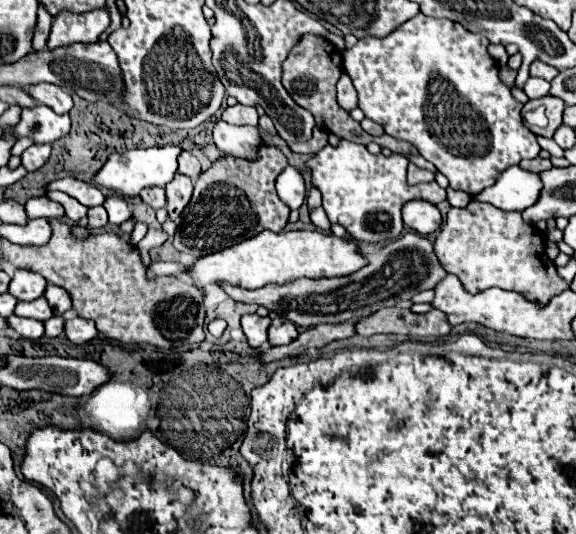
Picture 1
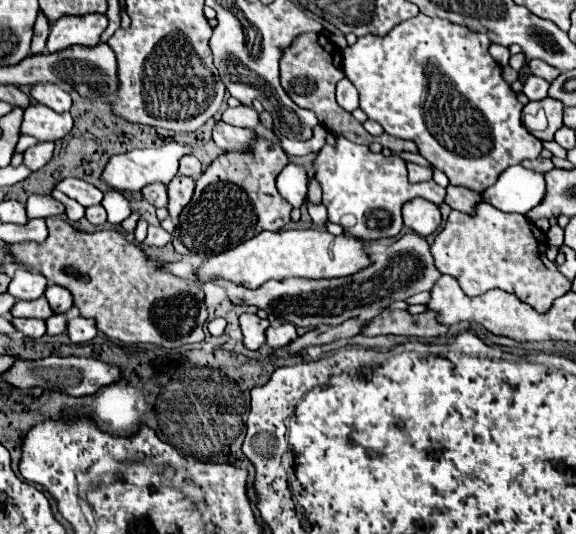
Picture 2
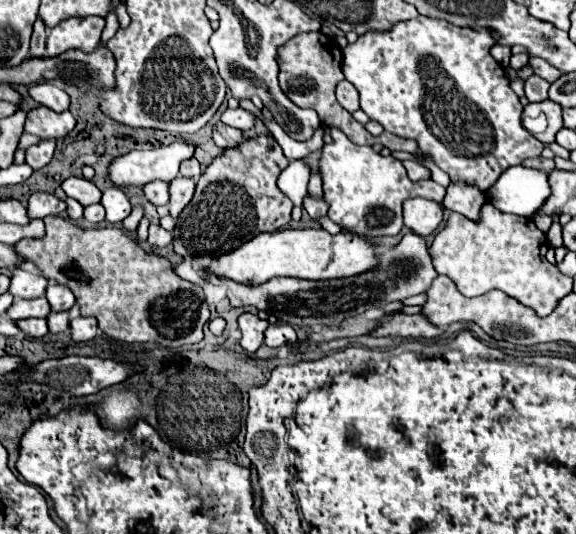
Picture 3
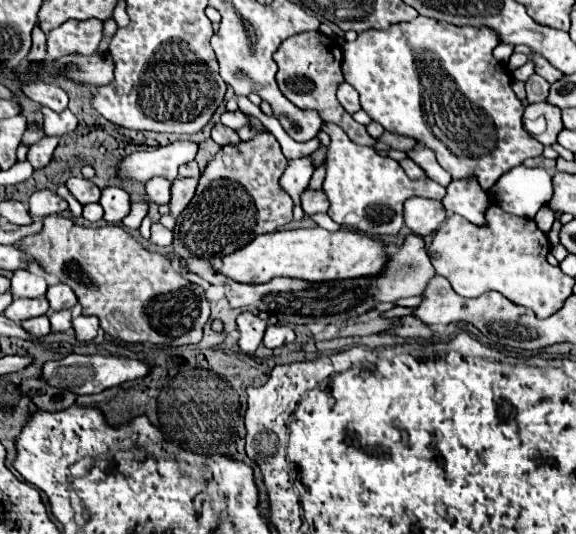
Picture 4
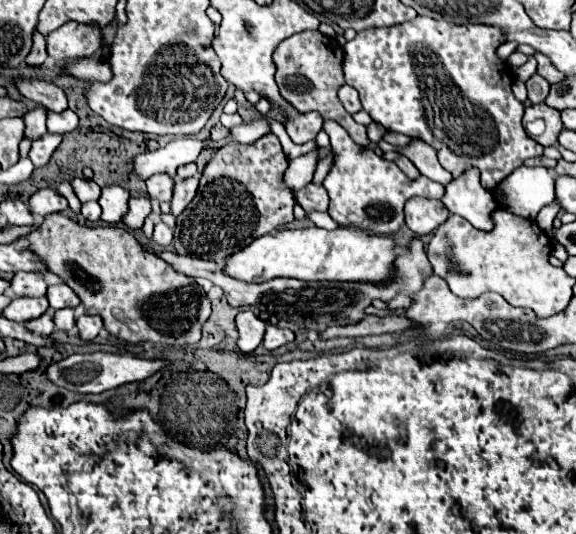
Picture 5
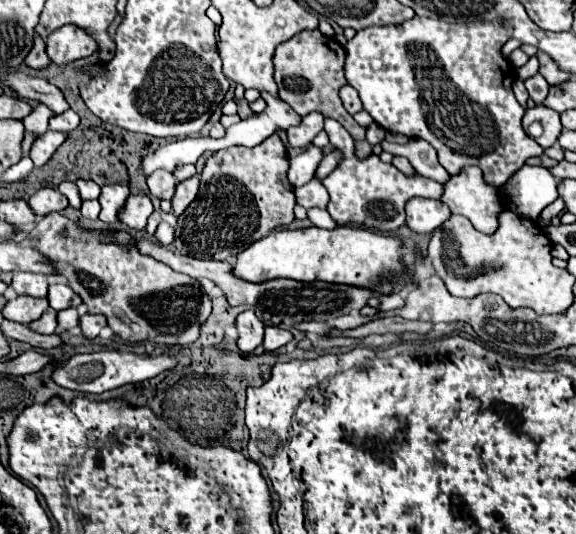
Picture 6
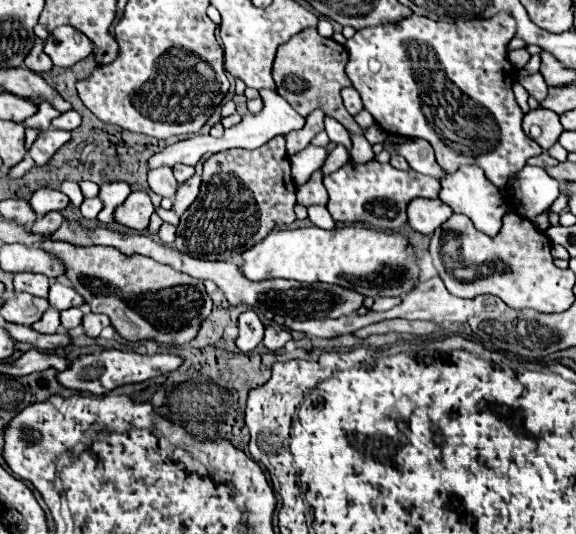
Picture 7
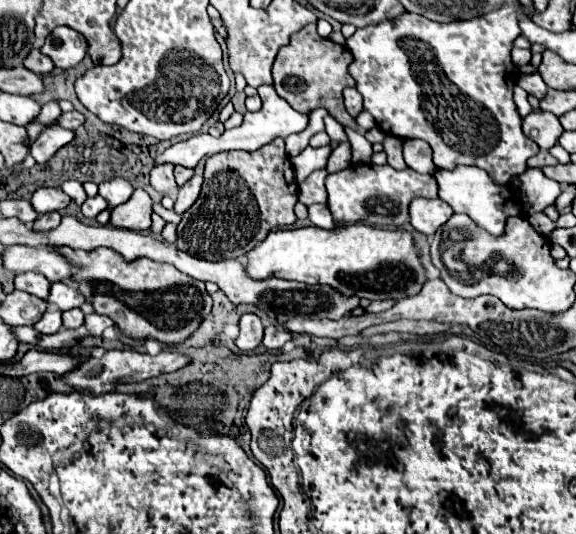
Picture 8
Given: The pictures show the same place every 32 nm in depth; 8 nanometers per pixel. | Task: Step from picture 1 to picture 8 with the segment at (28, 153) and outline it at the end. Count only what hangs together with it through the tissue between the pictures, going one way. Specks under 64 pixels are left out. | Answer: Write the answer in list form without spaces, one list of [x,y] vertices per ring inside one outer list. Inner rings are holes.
[[[48,126],[42,130],[42,134],[36,138],[36,142],[30,146],[30,156],[38,164],[46,164],[62,146],[72,142],[74,132],[64,130],[60,126]]]

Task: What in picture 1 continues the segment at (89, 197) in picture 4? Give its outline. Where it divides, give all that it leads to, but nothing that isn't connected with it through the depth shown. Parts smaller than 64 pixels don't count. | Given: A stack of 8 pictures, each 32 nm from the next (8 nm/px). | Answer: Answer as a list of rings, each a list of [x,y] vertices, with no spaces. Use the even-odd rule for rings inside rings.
[[[76,178],[56,179],[47,185],[47,190],[62,190],[80,200],[84,206],[102,206],[106,200],[106,196],[96,186]]]

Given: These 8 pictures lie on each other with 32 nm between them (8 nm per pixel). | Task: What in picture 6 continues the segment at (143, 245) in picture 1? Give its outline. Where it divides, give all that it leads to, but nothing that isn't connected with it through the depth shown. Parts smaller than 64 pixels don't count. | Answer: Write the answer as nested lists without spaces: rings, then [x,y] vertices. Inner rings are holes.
[[[160,222],[158,228],[156,228],[156,234],[154,234],[156,242],[162,242],[164,246],[170,246],[172,240],[174,240],[174,228],[168,226],[166,222]]]

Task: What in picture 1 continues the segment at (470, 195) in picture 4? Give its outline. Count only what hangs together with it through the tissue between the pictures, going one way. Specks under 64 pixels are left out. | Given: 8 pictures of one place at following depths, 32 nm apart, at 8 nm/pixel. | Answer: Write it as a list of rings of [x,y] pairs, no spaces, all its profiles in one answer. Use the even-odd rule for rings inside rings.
[[[448,188],[448,202],[450,202],[452,206],[462,208],[462,206],[466,206],[466,204],[468,204],[468,200],[470,200],[470,194],[460,192],[460,190],[452,190],[452,188]]]

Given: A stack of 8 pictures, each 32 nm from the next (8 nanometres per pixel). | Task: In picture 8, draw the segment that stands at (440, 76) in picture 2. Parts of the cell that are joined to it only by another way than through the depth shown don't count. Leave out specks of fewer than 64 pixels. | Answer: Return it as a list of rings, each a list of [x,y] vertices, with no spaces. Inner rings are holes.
[[[504,6],[488,16],[476,16],[472,20],[456,20],[450,24],[432,22],[418,14],[404,14],[396,20],[384,20],[376,26],[356,30],[346,48],[354,60],[348,66],[350,76],[356,82],[356,90],[364,98],[364,110],[368,110],[376,124],[390,136],[398,138],[422,138],[434,150],[434,164],[442,170],[452,170],[460,164],[472,164],[488,174],[500,186],[526,170],[526,160],[540,152],[538,144],[524,136],[522,118],[516,114],[512,88],[520,70],[510,60],[512,40],[520,34],[516,14],[510,6]]]

